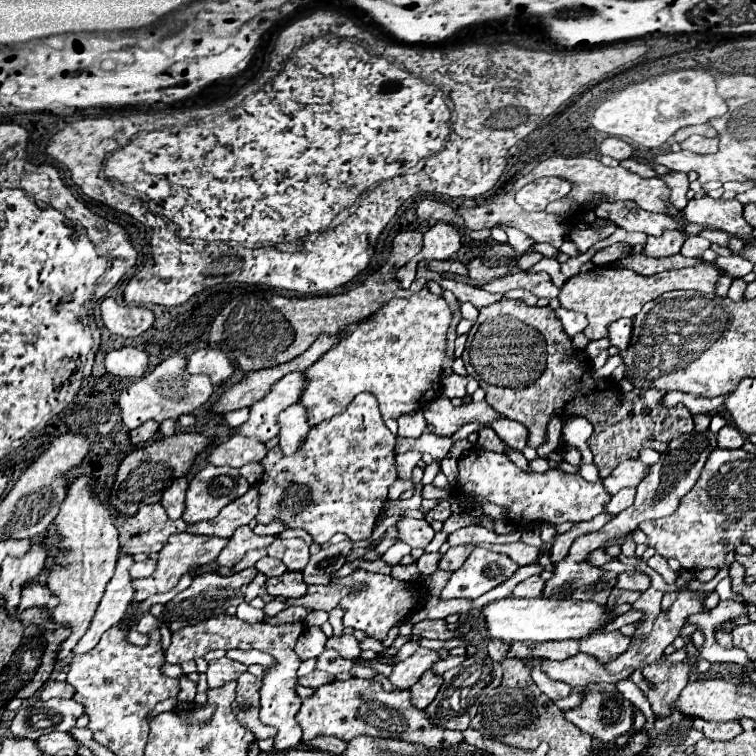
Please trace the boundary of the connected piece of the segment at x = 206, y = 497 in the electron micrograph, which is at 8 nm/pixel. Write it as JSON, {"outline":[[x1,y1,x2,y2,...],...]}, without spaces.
{"outline":[[206,465,190,481,186,493,186,509,182,519,186,523,198,523,214,519,222,507,242,497,250,489,250,483,240,475,238,469,220,465]]}

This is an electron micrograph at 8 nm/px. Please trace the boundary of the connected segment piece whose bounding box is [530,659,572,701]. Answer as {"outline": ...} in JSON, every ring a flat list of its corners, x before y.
{"outline":[[532,659,530,669,532,669,532,681,534,681,534,683,540,687,540,691,546,693,552,701,570,695,572,687,570,687,568,683,562,683,562,681,554,681,554,679,550,679,550,677,540,669,540,661,538,661,538,659]]}

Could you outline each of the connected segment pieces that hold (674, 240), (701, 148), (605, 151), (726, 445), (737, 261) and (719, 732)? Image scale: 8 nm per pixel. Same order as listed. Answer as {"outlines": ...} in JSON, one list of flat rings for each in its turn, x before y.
{"outlines":[[[680,223,678,229,670,229,670,231,662,233,660,237,648,237,648,243,644,245,644,253,648,257,676,255,676,253,680,253,684,239,686,239,684,223]],[[692,135,682,143,682,149,694,151,694,153,716,153,718,151,718,137,708,139,702,135]],[[608,137,600,145,600,153,602,155,610,155,610,157,622,161,622,159,632,157,632,145,622,141,622,139,618,139,618,137]],[[726,425,718,431,718,447,722,449,738,449,742,447,746,441,746,437,742,433,738,433,738,429,734,429,734,425]],[[728,255,728,257,718,257,716,261,716,267,720,269,722,275,730,277,730,279,736,279,736,277,744,277,746,273,752,271,754,263,738,257,738,255]],[[694,719,694,729,702,731,704,737,708,737,708,739,734,739,736,735,742,733,742,725,738,721,712,723,712,721,704,721,704,719]]]}

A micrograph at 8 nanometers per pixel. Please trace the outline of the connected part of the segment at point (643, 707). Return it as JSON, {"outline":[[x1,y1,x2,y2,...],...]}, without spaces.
{"outline":[[626,679,626,681,620,681,620,683,618,683,618,691,620,691,626,699,630,699,632,705,636,705,636,709,640,709,640,711,646,715,646,725,644,725,644,727,652,727,652,723,654,723,654,711,650,709,650,703,648,703,648,699,644,697,644,693,640,691,640,687,634,685,630,679]]}

